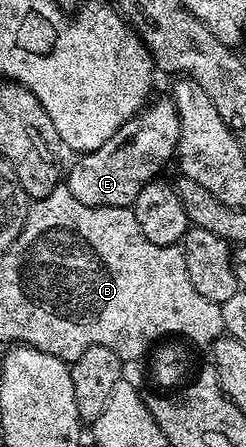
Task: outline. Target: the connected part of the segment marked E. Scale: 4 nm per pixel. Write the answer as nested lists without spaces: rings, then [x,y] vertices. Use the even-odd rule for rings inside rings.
[[[169,96],[151,100],[132,119],[125,121],[100,148],[91,153],[81,154],[74,166],[69,166],[64,177],[64,187],[80,199],[88,207],[130,207],[140,193],[141,189],[159,176],[161,169],[166,164],[175,160],[178,151],[178,140],[180,139],[180,119],[174,109],[174,102]]]

